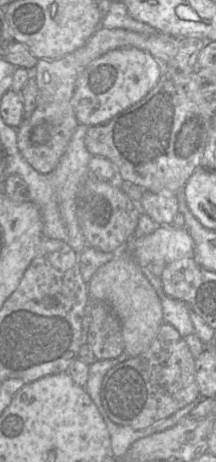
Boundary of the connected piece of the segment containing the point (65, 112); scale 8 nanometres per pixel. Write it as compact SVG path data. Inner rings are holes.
M99 26L96 32L87 40L87 42L74 52L61 57L38 60L38 63L35 66L35 77L38 85L37 106L33 113L29 117L26 117L21 123L21 125L17 128L18 148L25 160L35 170L43 174L48 174L52 172L58 166L63 154L67 149L67 146L72 138L74 131L79 125L75 116L75 111L71 104L71 99L74 94L76 81L79 75L92 61L114 49L136 47L138 49L148 52L162 64L165 64L168 63L177 54L181 39L182 38L159 32L156 34L147 35L125 29L105 29L102 28L102 26Z

